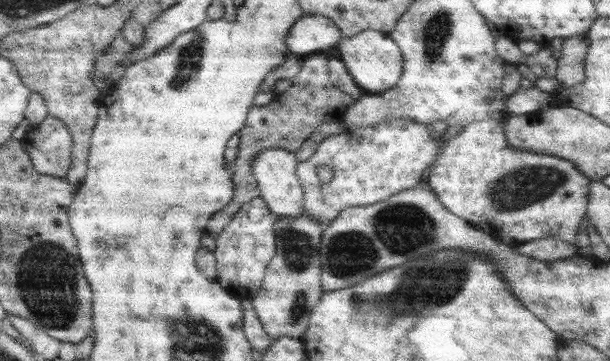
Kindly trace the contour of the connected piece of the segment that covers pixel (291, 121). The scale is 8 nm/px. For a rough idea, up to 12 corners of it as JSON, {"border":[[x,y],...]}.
{"border":[[328,56],[303,57],[291,87],[248,111],[230,203],[212,214],[217,238],[260,195],[263,149],[296,152],[352,97],[329,78]]}

